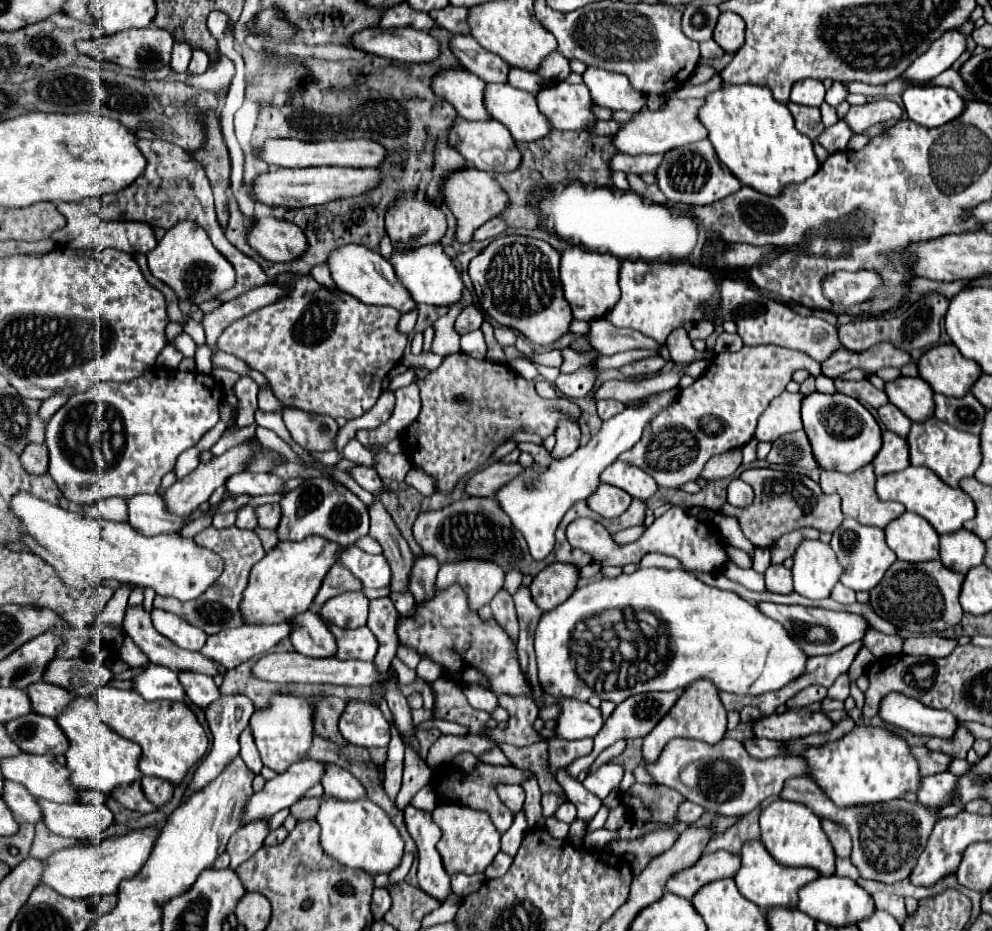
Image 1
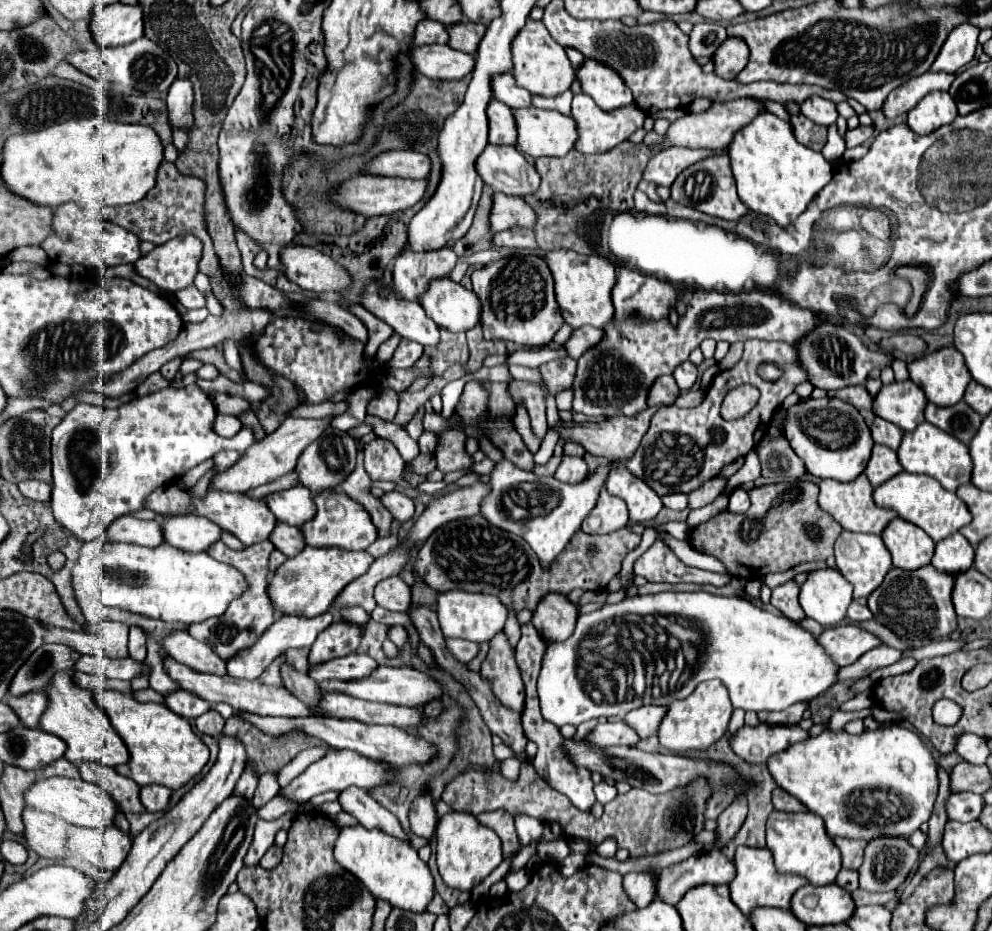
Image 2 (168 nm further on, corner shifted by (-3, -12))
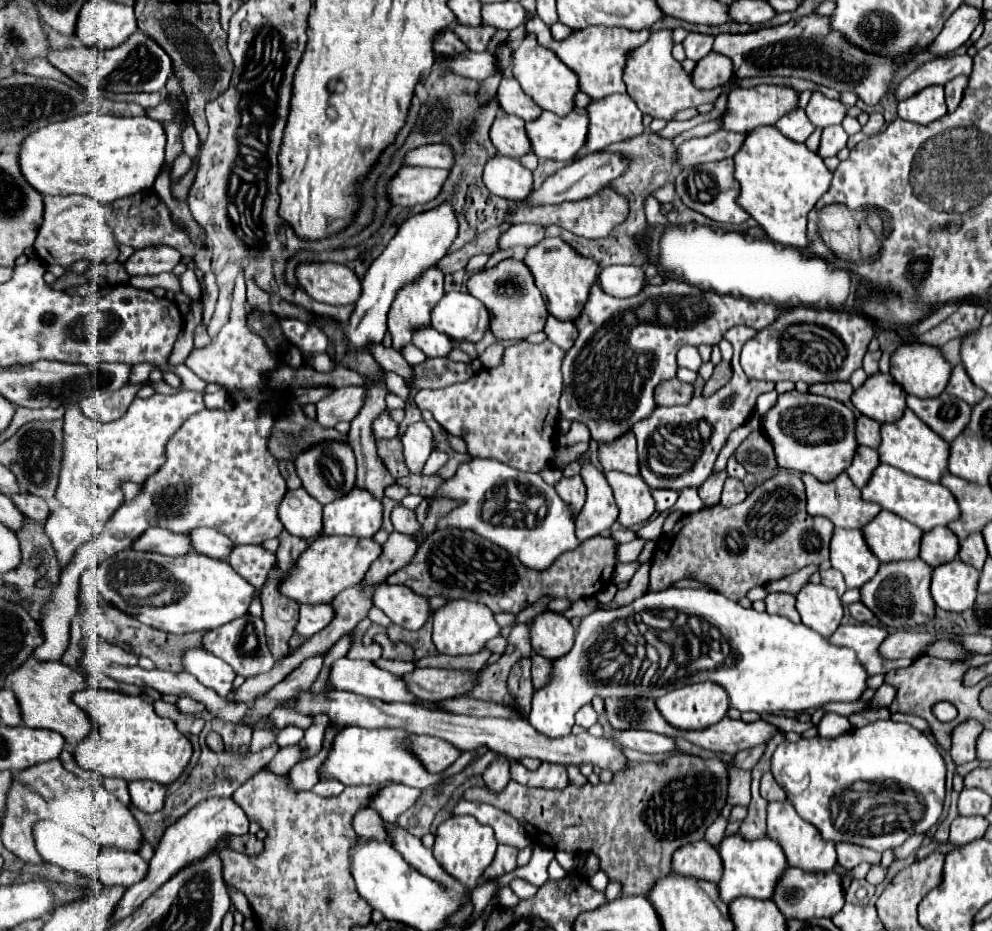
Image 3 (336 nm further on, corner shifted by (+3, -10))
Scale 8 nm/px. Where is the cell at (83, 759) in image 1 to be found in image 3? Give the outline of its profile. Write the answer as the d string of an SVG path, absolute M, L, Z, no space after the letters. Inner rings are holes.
M32 656L22 664L22 668L16 668L16 672L12 672L8 680L4 680L4 688L16 694L22 722L28 728L46 728L62 734L68 750L72 750L92 730L92 722L88 714L70 700L74 692L84 690L86 686L88 686L86 674L78 666L66 666L62 662L52 662L52 660L40 662L40 660L32 660Z

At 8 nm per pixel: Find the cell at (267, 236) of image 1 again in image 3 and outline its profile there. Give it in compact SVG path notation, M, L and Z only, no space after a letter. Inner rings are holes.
M302 264L296 276L314 300L332 306L356 304L362 292L360 278L344 264Z

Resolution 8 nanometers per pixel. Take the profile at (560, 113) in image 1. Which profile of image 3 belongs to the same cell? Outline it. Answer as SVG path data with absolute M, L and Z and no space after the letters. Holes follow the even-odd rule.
M612 94L604 100L596 100L588 106L590 130L586 148L590 152L604 150L614 142L622 142L640 136L642 112L628 94Z

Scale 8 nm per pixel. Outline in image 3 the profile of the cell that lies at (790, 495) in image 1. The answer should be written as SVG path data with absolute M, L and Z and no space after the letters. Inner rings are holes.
M780 472L770 480L766 480L764 484L756 486L754 492L750 492L748 498L738 506L724 508L722 504L716 504L710 508L702 508L694 514L682 516L676 522L674 530L662 534L656 542L656 550L650 562L650 584L646 592L670 588L678 580L688 578L710 586L712 590L728 596L730 600L742 600L748 594L748 590L756 586L766 586L768 582L790 576L804 566L828 560L828 546L832 532L834 524L828 518L808 516L806 494L800 476Z

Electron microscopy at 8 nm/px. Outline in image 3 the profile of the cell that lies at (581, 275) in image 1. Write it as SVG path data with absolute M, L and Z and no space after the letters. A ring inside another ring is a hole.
M544 238L538 244L534 244L526 252L524 264L532 272L534 282L542 292L546 310L558 320L576 320L588 300L588 290L596 280L598 264L592 258L580 256L574 248L570 248L570 244L566 244L560 238Z

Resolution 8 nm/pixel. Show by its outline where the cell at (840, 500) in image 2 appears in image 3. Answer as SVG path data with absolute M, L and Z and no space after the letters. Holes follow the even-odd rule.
M846 472L836 476L832 482L820 482L812 474L802 474L802 482L806 486L806 500L808 500L808 514L810 516L826 516L838 528L864 528L882 508L872 502L864 502L860 498L860 490L852 484Z

